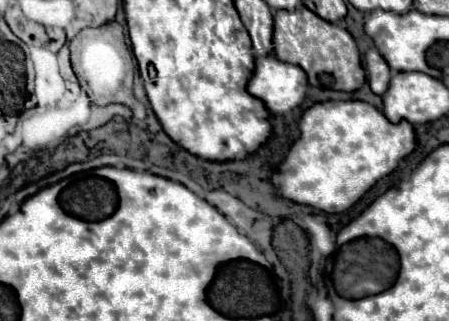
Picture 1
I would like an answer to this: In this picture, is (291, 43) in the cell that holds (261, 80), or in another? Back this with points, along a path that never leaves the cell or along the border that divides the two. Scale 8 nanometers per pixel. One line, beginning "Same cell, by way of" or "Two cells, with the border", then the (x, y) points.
Two cells, with the border (274, 53), (274, 55), (279, 60), (282, 60), (283, 62), (288, 62), (289, 64), (296, 64), (297, 66), (300, 66), (307, 75), (309, 88)

